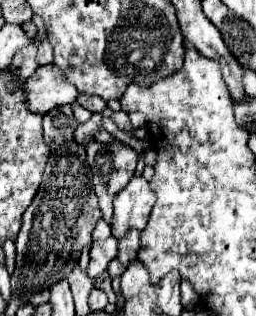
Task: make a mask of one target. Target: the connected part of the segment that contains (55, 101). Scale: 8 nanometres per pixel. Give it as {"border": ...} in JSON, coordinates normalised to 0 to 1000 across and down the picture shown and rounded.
{"border":[[[215,206],[145,212],[137,237],[105,250],[105,294],[121,351],[160,364],[199,351],[207,339],[285,326],[301,313],[293,269],[277,269]]]}

